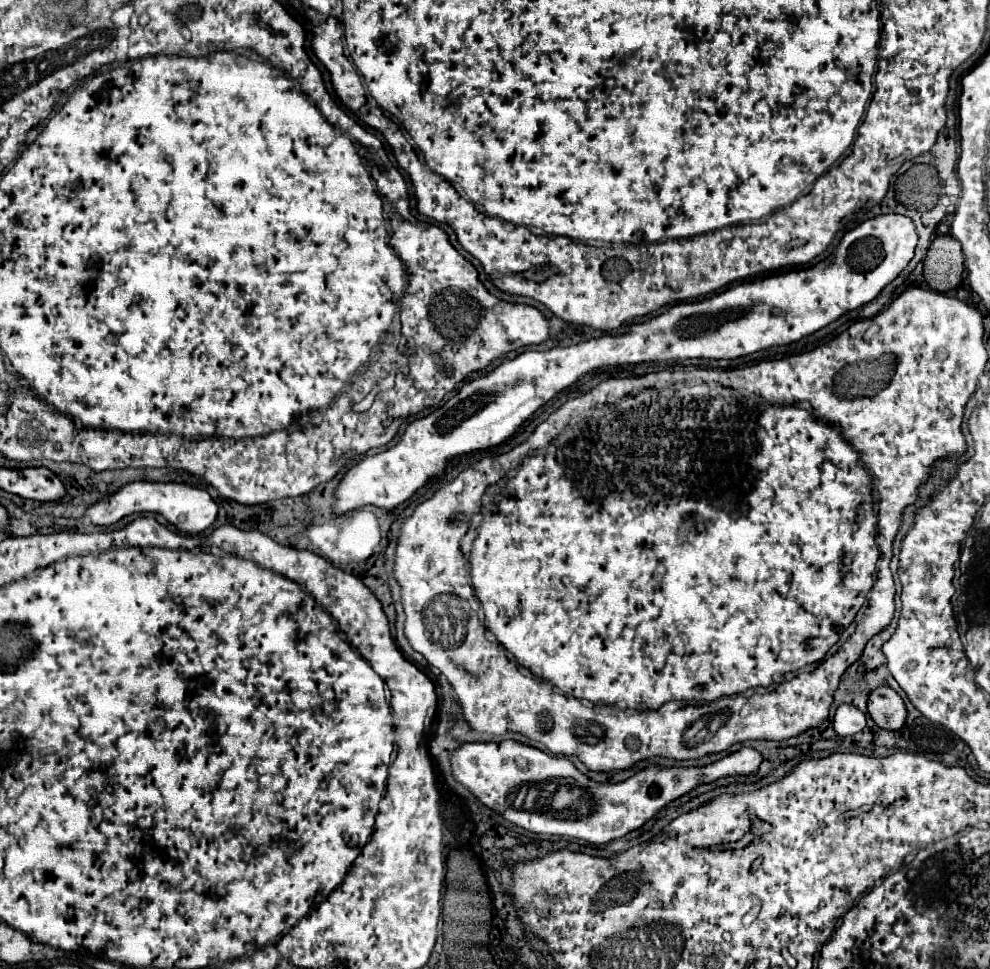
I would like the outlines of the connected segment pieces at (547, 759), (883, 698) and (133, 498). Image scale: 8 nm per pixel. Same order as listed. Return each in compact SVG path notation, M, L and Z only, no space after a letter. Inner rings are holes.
M516 740L462 744L452 754L452 772L482 804L502 814L508 822L536 832L580 838L590 844L616 840L650 820L668 802L684 796L698 784L714 782L730 774L752 774L762 756L754 748L740 748L714 764L698 768L648 766L624 782L596 782L582 774L568 758L550 756ZM522 758L522 762L520 762ZM532 824L532 826L528 826Z
M878 686L868 696L868 712L872 720L886 730L898 730L906 722L906 706L896 690L890 686Z
M132 482L122 486L116 494L112 494L110 498L94 504L88 508L88 516L94 524L100 526L110 526L116 524L118 520L132 516L132 514L160 514L164 516L170 524L174 524L180 532L184 534L200 534L206 528L210 528L218 516L218 506L212 500L212 496L202 490L202 488L192 488L186 484L160 484L160 482Z

